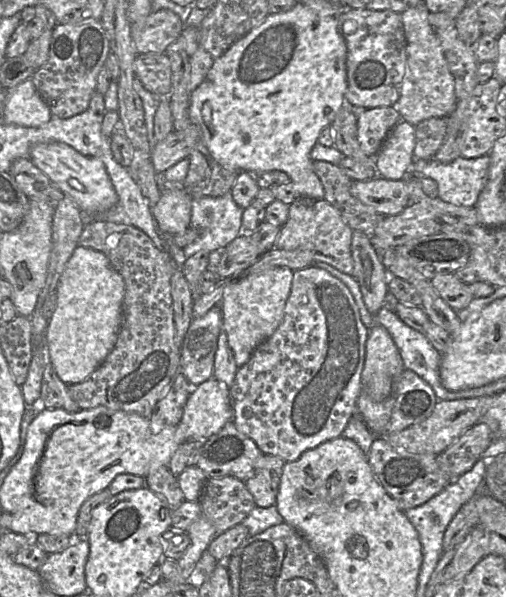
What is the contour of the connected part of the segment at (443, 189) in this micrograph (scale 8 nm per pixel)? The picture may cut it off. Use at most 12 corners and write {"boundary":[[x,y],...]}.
{"boundary":[[489,155],[449,163],[414,159],[410,172],[436,181],[442,201],[473,207]]}

